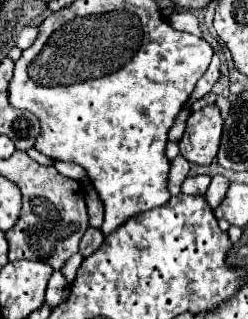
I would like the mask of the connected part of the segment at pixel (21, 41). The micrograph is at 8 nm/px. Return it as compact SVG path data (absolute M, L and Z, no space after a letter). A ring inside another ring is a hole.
M25 26L25 28L21 30L19 38L17 38L17 46L19 46L21 50L29 48L29 44L31 44L33 38L35 38L35 34L37 34L37 28L33 28L33 26Z

